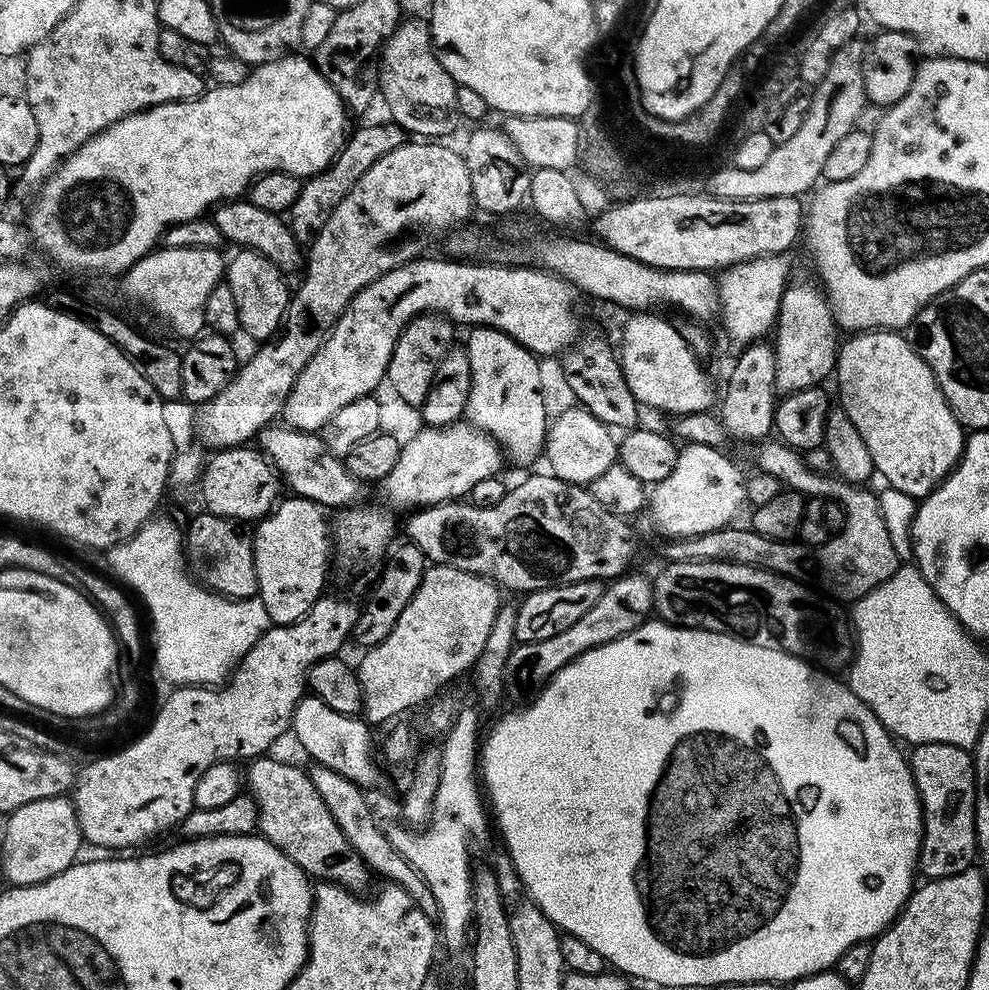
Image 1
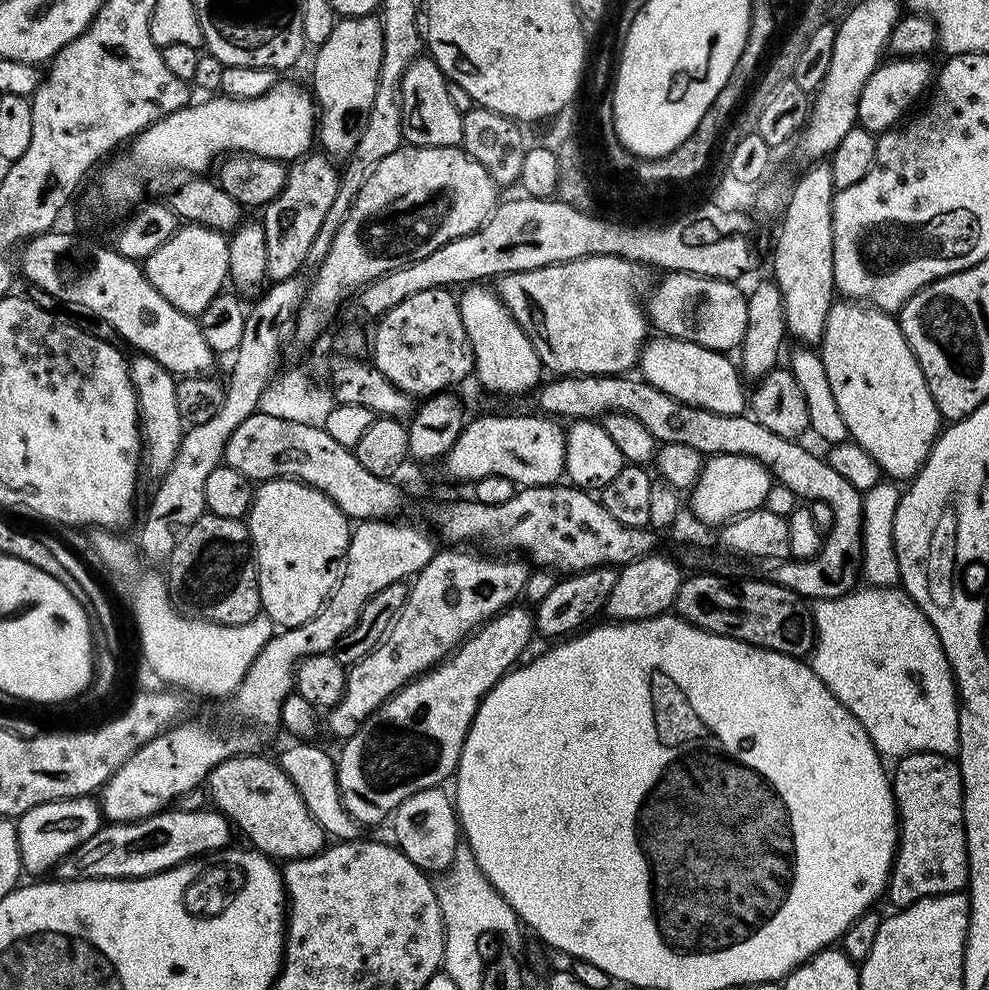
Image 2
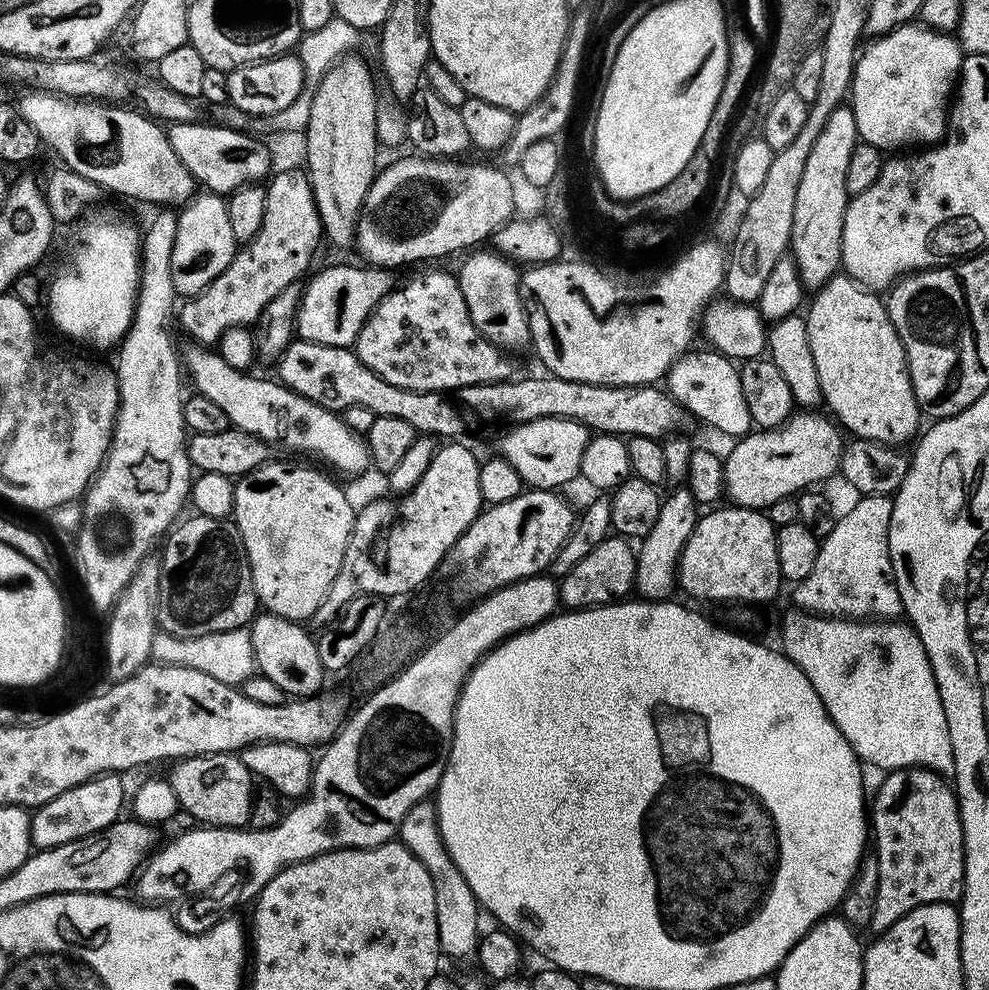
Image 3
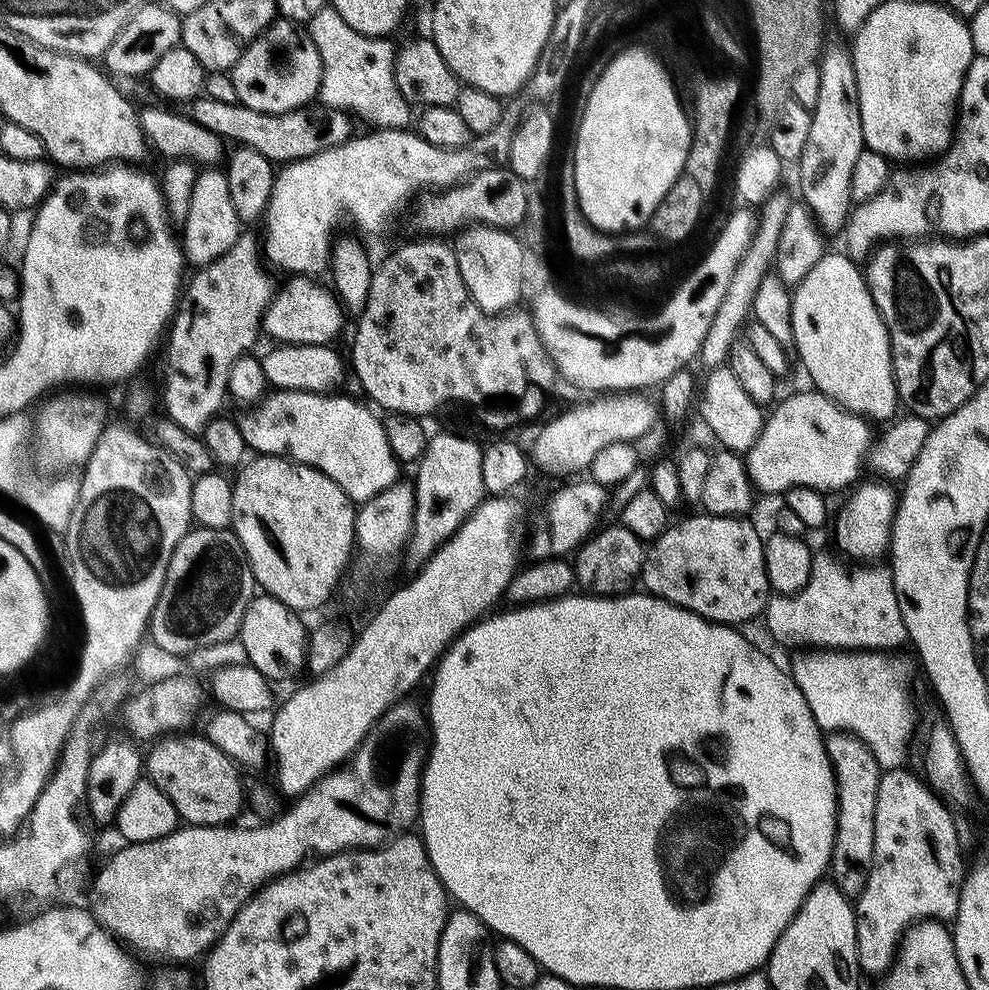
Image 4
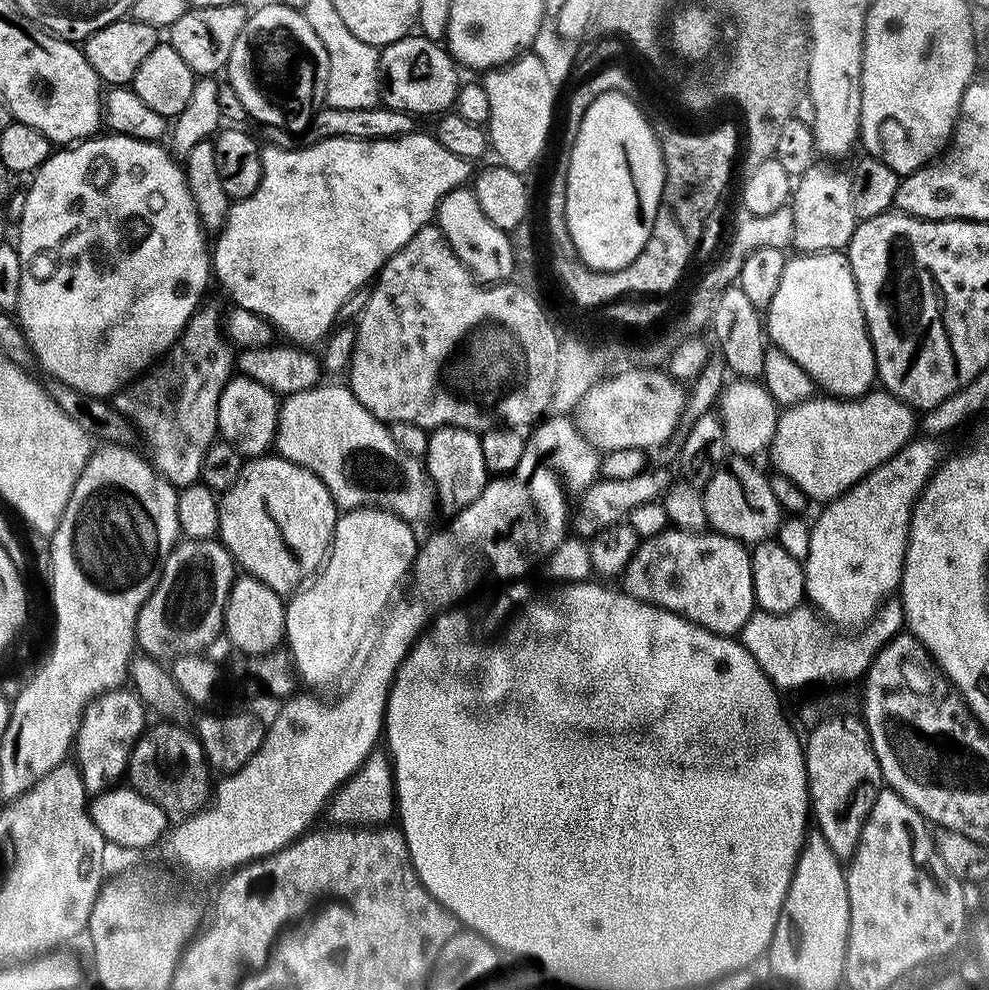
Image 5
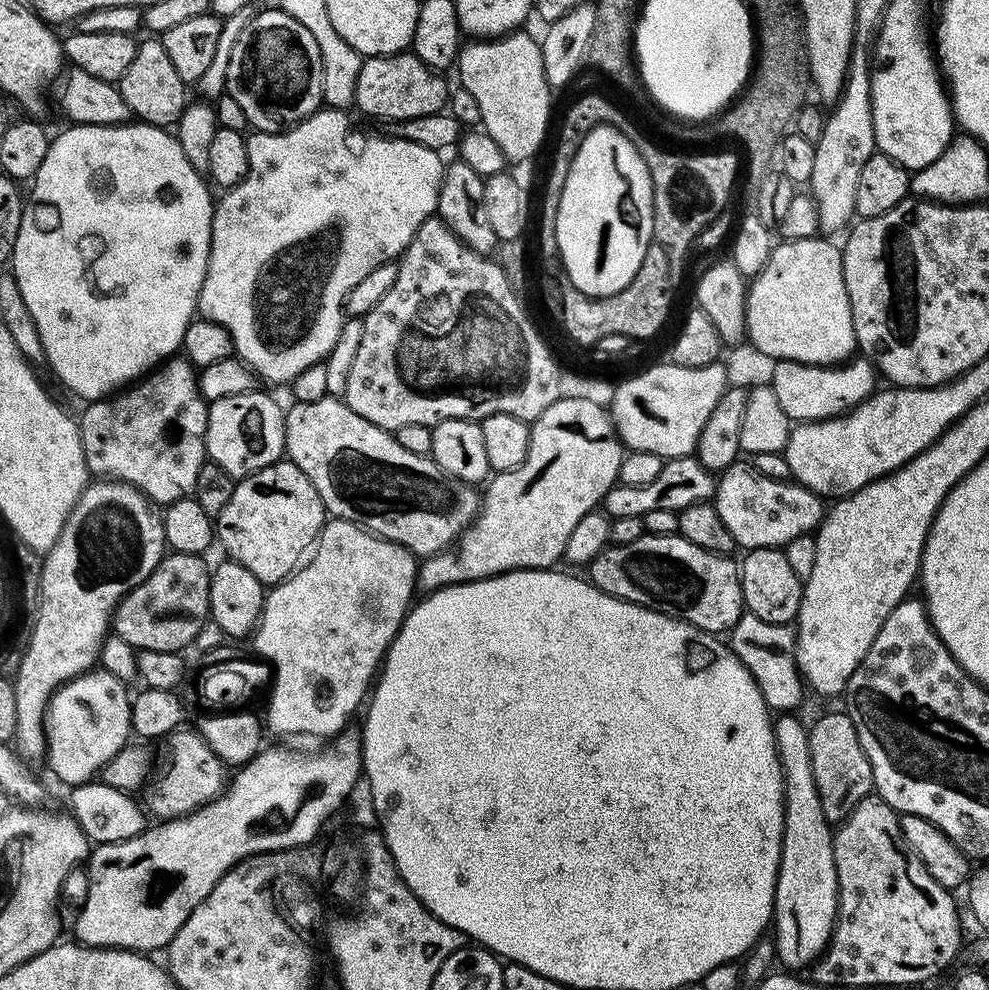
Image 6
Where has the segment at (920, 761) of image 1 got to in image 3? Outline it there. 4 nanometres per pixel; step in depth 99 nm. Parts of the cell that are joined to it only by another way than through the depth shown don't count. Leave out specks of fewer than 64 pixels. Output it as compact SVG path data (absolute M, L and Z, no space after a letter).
M897 768L895 770L889 771L887 773L888 776L884 781L880 784L880 789L876 792L876 801L871 801L870 804L870 832L874 837L874 844L876 840L876 851L874 851L874 857L878 866L878 890L877 890L877 904L876 909L874 910L872 923L870 925L871 931L873 933L879 934L884 932L887 928L889 928L894 922L898 922L898 918L900 916L905 916L907 912L910 910L914 910L918 906L922 906L923 904L956 904L959 901L960 897L964 894L964 831L962 830L962 822L960 821L960 805L956 798L956 793L950 787L949 781L945 779L945 777L941 776L938 772L931 772L928 768Z

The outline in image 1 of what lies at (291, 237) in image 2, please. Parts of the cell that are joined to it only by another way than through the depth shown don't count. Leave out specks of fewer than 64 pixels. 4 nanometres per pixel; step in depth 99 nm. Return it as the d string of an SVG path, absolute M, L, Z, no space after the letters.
M391 122L368 124L355 132L356 129L345 139L340 153L326 170L322 170L316 176L307 177L301 183L298 202L294 202L294 206L290 209L290 227L297 240L311 241L328 221L328 213L336 209L338 202L342 202L346 194L350 194L354 182L358 182L358 178L362 178L362 174L366 174L366 170L370 170L370 166L374 166L378 158L390 154L390 150L398 150L398 146L406 143L404 129Z

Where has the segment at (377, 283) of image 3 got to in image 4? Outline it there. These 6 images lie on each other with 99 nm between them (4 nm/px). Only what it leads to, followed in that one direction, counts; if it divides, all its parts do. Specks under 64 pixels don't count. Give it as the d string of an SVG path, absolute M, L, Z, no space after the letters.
M296 274L284 284L284 289L277 291L268 309L262 317L262 332L274 340L277 345L290 344L322 344L331 345L332 339L340 332L340 327L346 324L344 310L331 287L323 288L315 284L308 274Z

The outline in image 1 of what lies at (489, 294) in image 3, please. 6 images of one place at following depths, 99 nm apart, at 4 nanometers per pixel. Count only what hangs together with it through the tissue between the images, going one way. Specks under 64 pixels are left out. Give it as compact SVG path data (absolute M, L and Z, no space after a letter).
M476 326L466 341L472 381L466 419L476 428L481 428L487 436L500 445L503 455L516 464L528 464L532 456L539 457L544 451L544 434L548 431L550 412L544 409L544 396L540 393L540 364L533 353L524 348L517 340L496 328Z

